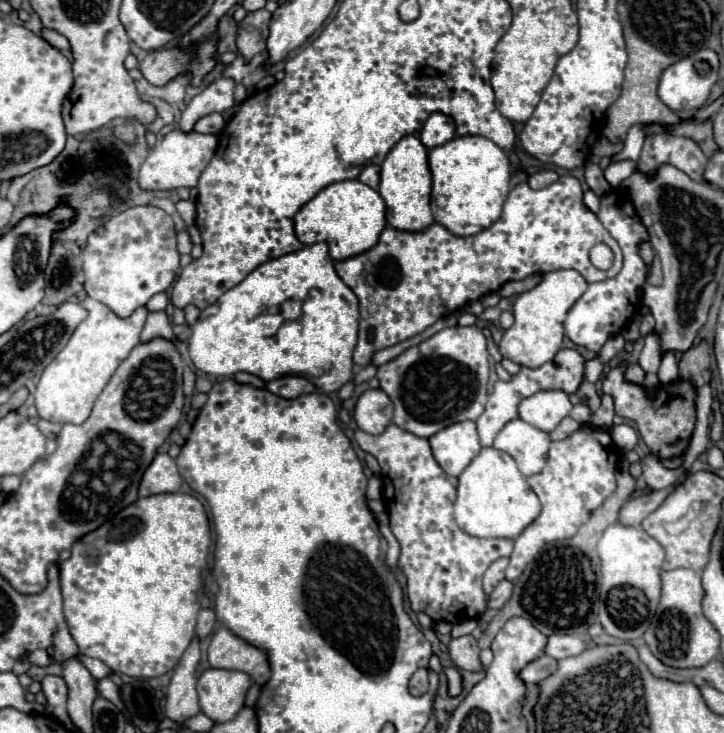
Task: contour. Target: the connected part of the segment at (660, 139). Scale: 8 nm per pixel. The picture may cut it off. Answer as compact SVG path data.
M648 134L636 170L654 178L658 168L664 164L684 170L684 174L690 174L696 182L706 182L706 158L692 138L676 134Z

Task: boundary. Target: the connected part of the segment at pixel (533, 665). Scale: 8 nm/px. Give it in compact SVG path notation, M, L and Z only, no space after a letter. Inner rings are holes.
M544 654L544 656L540 656L540 658L528 662L528 664L518 672L518 676L520 676L520 680L524 680L524 684L530 684L530 686L532 686L532 684L540 682L542 678L546 678L548 674L552 674L552 670L556 670L556 660Z

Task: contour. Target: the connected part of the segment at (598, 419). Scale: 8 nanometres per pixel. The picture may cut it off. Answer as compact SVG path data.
M609 395L602 396L600 408L592 414L588 425L593 428L608 429L613 425L614 401Z

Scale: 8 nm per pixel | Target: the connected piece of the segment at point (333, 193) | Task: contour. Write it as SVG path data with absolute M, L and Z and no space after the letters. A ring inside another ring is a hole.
M342 180L320 190L310 202L306 202L296 218L294 232L302 244L326 242L330 248L330 256L334 260L346 260L350 256L358 256L370 250L380 232L386 228L386 204L380 194L362 184L360 180Z

